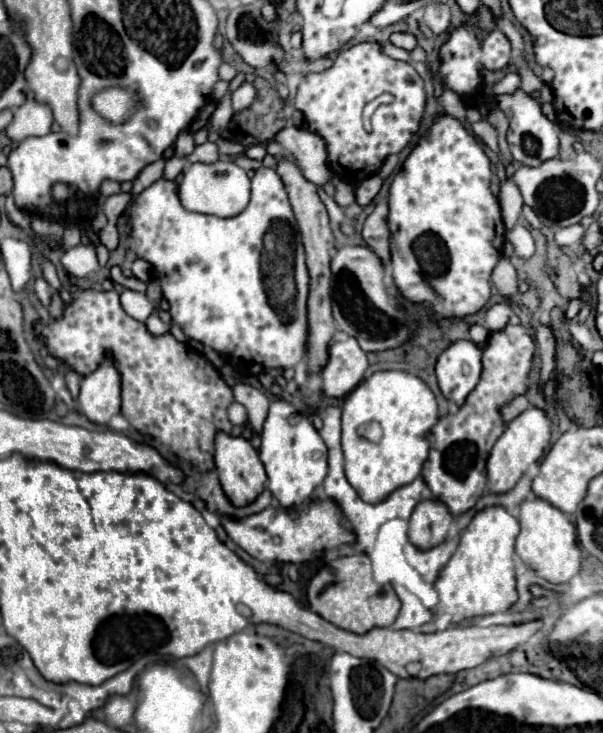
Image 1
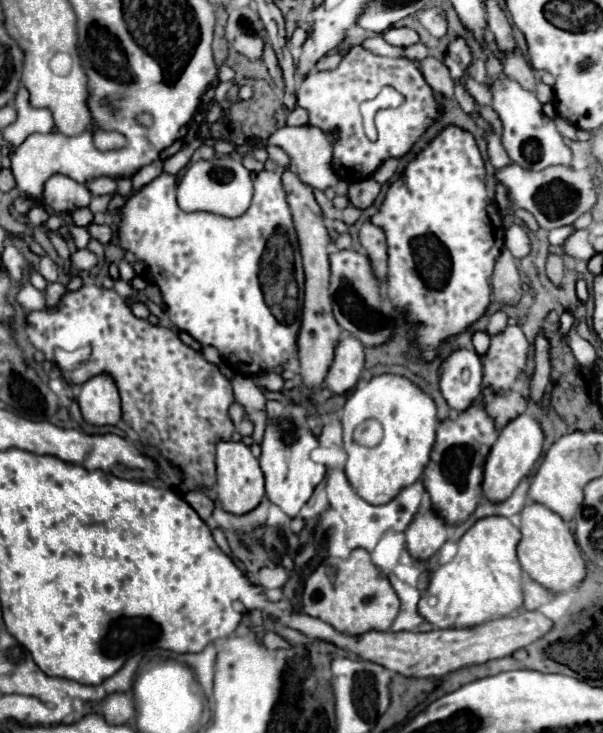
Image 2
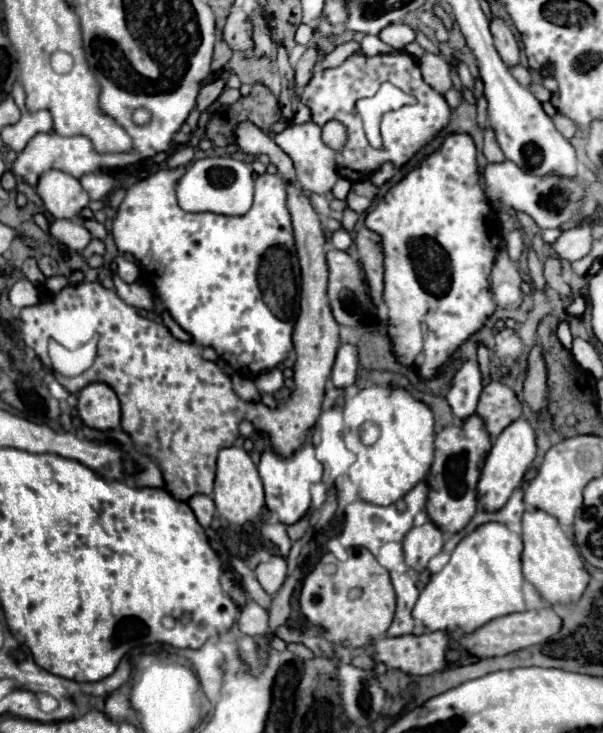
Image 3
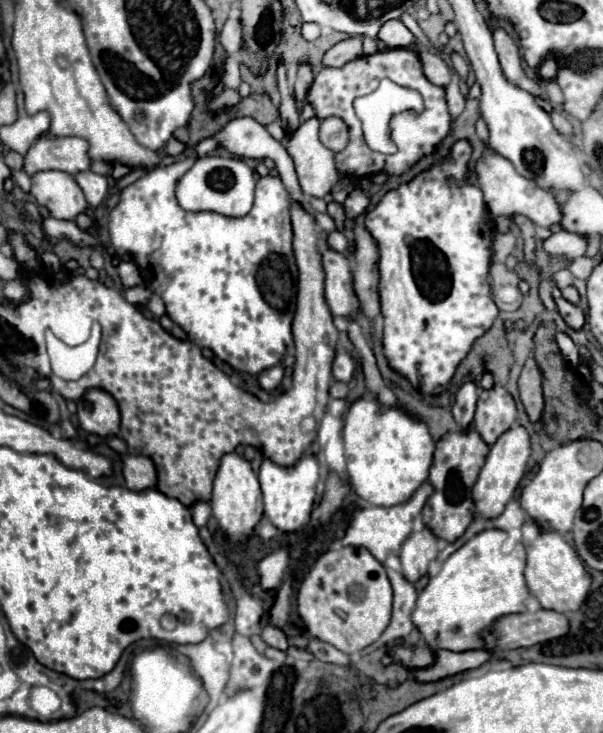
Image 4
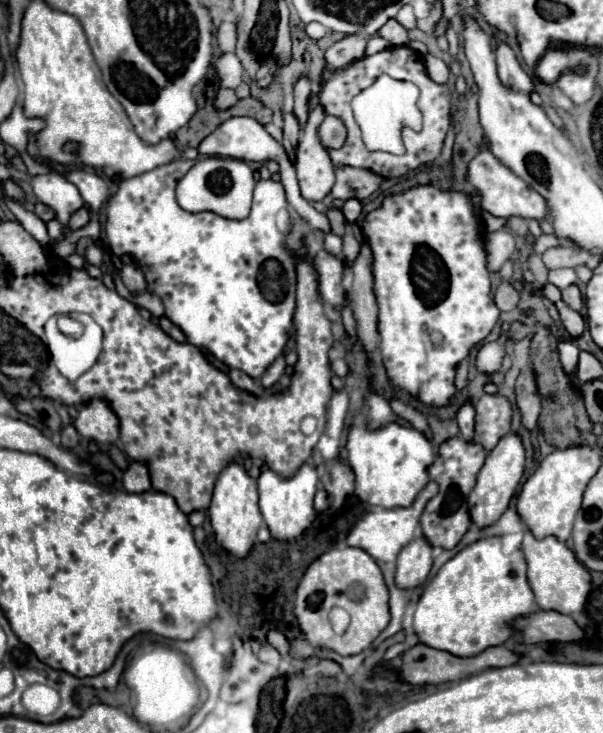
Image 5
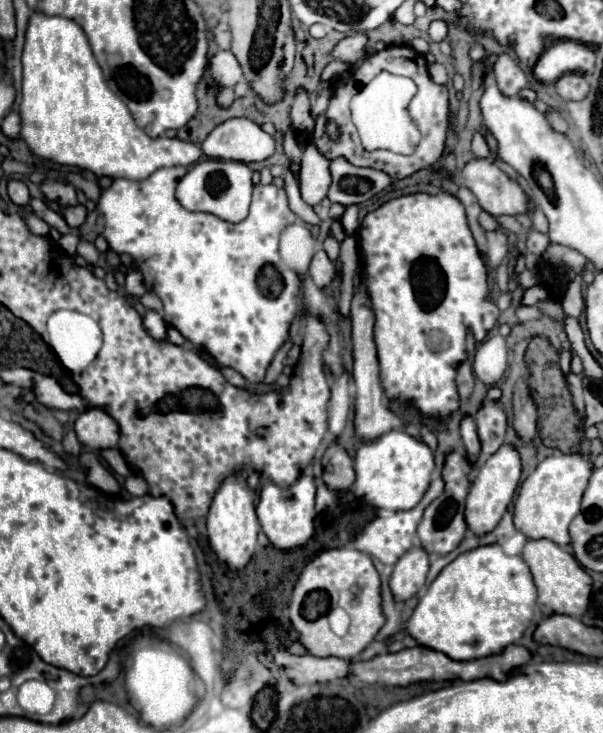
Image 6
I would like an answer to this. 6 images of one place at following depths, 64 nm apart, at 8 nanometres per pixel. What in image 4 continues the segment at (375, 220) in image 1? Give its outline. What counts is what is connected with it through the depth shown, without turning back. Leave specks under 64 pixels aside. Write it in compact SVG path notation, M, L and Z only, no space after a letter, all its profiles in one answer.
M354 226L354 244L356 244L356 266L354 266L354 290L362 304L362 314L370 320L380 312L380 294L378 294L378 248L372 234L364 226Z

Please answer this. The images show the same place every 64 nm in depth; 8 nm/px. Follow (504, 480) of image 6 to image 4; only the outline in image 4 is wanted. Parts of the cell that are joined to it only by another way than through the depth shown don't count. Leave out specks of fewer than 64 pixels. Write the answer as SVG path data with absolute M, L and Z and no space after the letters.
M514 424L490 448L486 464L480 470L478 482L472 488L472 498L474 498L476 510L478 510L478 514L482 518L496 518L496 516L500 516L500 512L504 510L506 502L514 496L514 490L518 488L518 484L520 484L520 480L522 480L522 476L526 472L526 464L528 464L530 454L532 454L530 436L528 436L528 432L526 432L526 428L522 424Z

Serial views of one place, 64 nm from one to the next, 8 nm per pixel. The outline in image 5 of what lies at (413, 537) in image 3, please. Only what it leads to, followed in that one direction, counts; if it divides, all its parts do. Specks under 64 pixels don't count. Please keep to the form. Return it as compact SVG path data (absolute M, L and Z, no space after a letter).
M424 536L414 538L410 544L402 548L398 554L398 570L396 570L396 584L400 588L416 588L424 584L428 572L432 568L432 546Z

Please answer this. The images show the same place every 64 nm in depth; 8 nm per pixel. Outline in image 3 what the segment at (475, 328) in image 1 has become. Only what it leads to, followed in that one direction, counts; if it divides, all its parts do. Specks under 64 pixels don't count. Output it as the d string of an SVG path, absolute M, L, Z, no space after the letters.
M478 342L478 364L480 364L480 370L484 374L484 384L490 382L490 350L484 342Z

